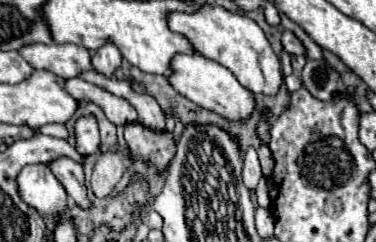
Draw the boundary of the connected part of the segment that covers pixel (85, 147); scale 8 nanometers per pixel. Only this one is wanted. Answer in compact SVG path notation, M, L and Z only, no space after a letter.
M93 115L79 117L73 127L73 137L75 137L75 149L79 149L79 155L89 157L99 151L101 139L99 139L99 125Z

